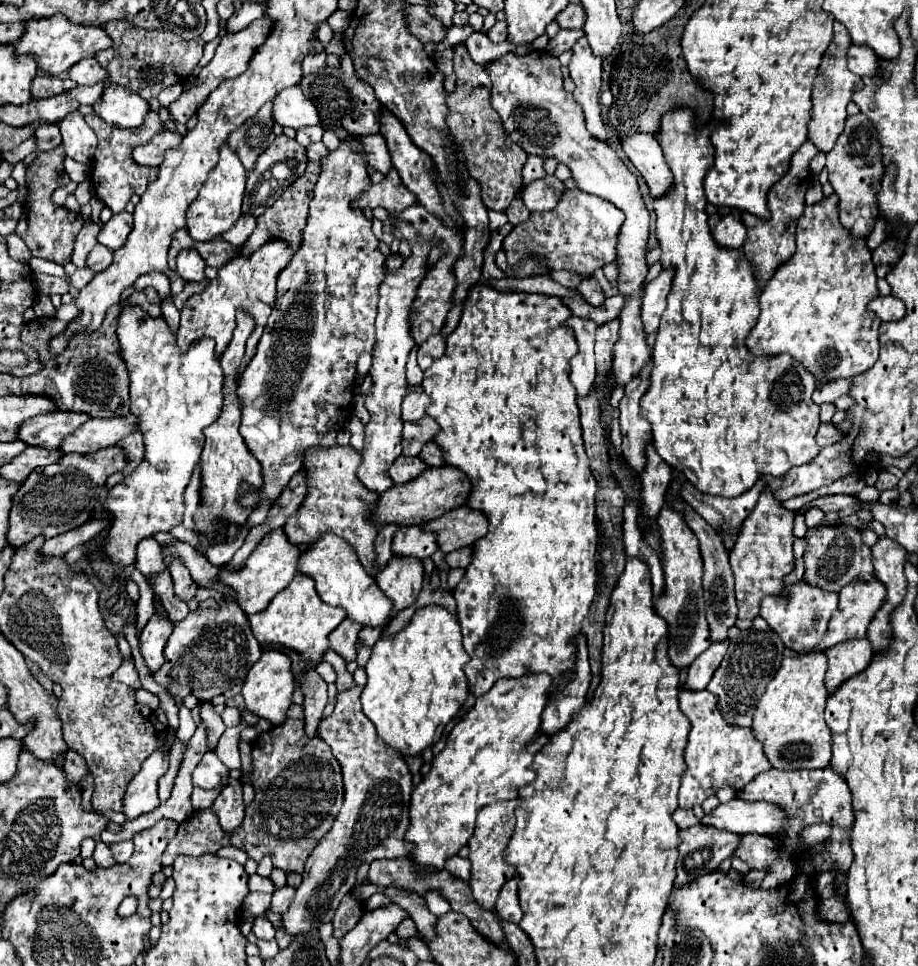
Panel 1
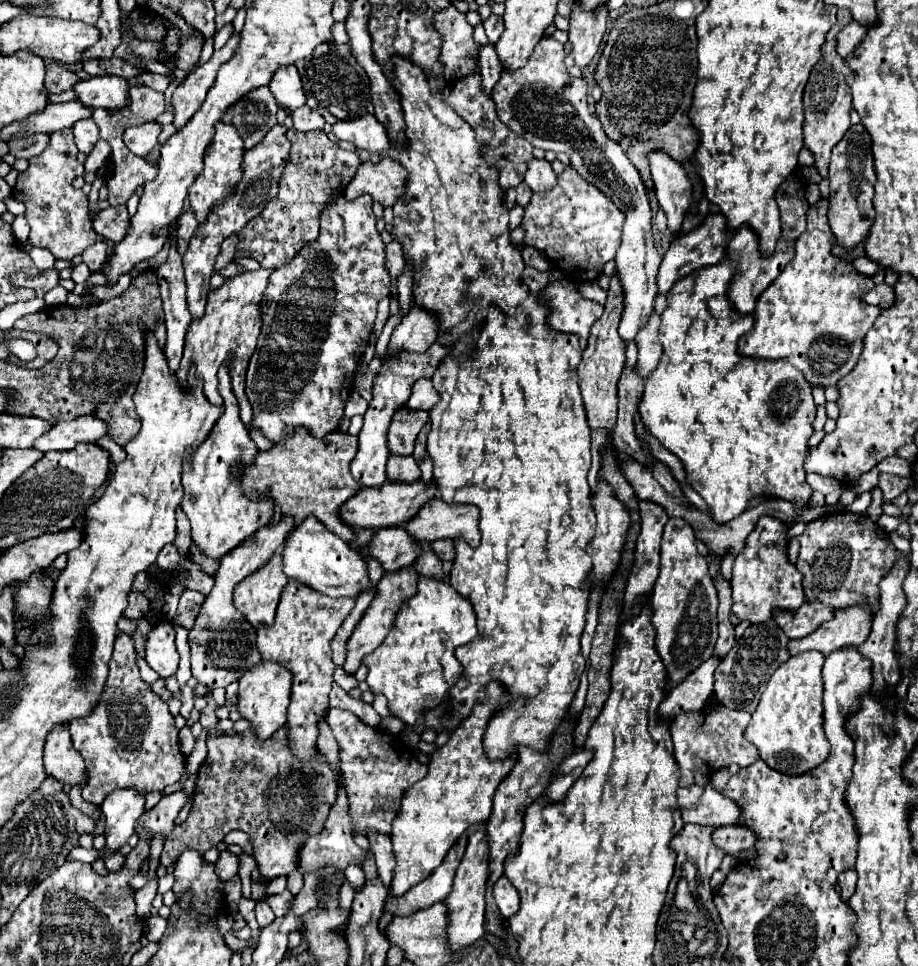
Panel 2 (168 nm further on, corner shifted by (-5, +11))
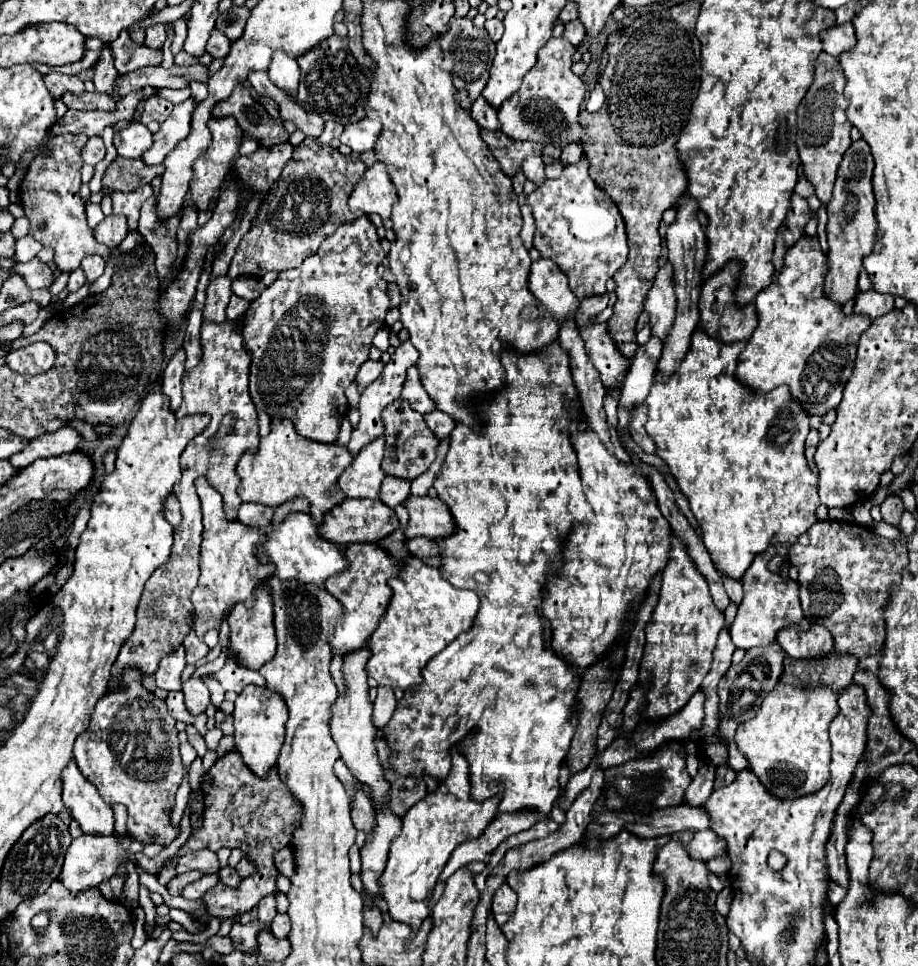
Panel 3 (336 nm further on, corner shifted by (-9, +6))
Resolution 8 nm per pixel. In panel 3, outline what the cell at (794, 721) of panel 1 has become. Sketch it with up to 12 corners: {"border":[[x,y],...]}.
{"border":[[778,683],[736,729],[770,793],[830,779],[838,697]]}

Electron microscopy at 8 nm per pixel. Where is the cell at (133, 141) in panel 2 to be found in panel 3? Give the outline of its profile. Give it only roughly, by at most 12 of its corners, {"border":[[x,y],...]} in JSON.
{"border":[[132,123],[114,135],[120,157],[140,159],[154,133]]}

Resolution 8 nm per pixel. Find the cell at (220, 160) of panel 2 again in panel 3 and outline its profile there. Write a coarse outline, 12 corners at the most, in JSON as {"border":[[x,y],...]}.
{"border":[[234,117],[210,119],[212,145],[196,159],[192,201],[206,211],[222,189],[242,129]]}

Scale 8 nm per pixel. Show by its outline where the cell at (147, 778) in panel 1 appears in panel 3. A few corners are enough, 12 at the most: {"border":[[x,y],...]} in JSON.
{"border":[[130,833],[80,835],[66,851],[60,879],[70,891],[110,879]]}

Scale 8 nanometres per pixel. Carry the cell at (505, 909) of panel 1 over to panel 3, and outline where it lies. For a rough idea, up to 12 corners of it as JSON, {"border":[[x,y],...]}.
{"border":[[502,883],[492,897],[498,925],[508,921],[516,905],[514,891]]}

